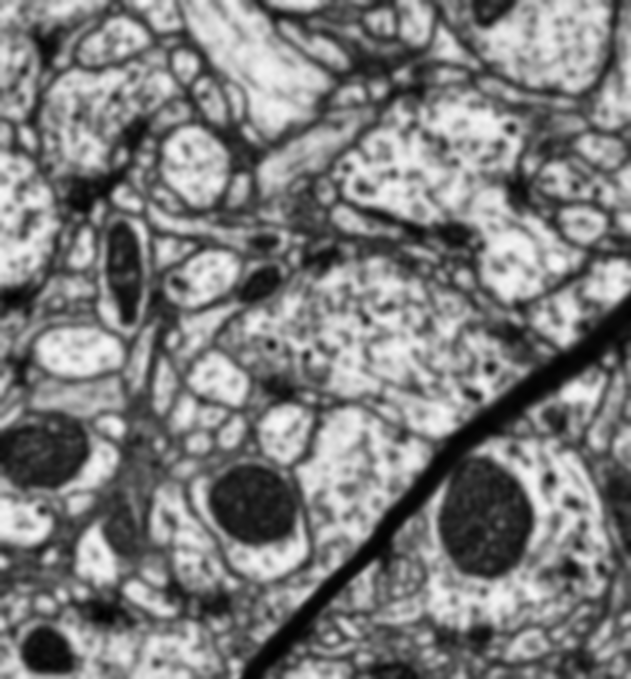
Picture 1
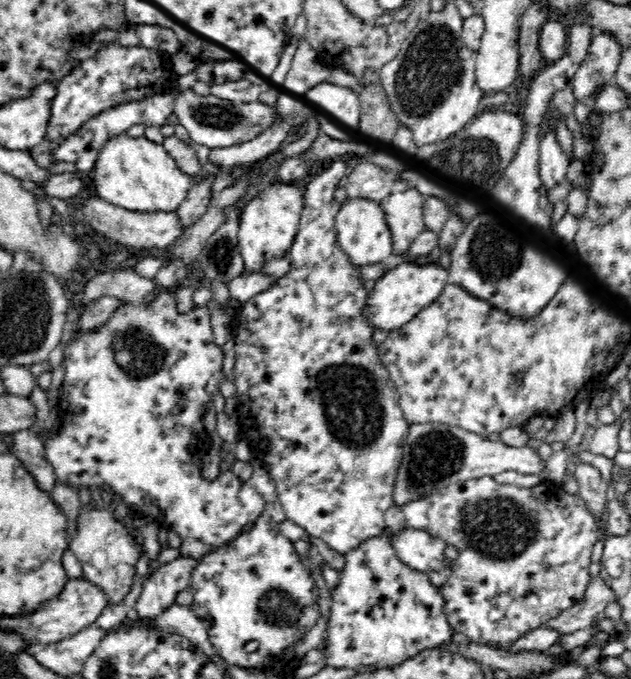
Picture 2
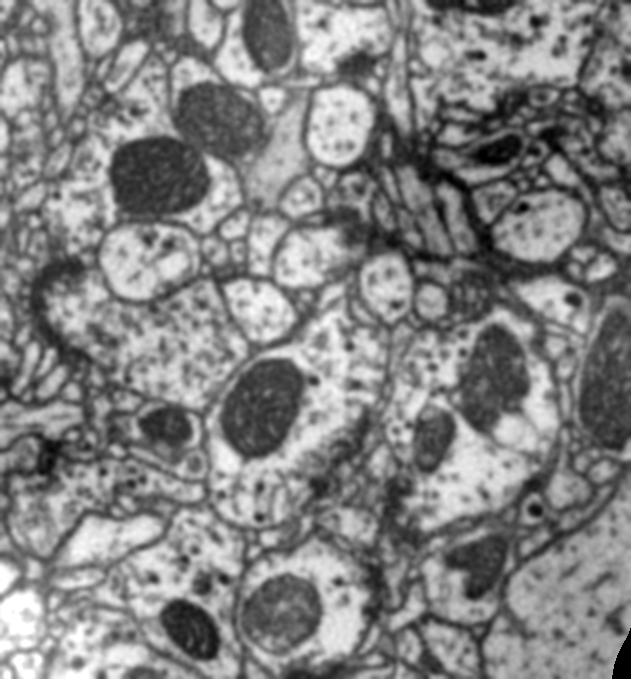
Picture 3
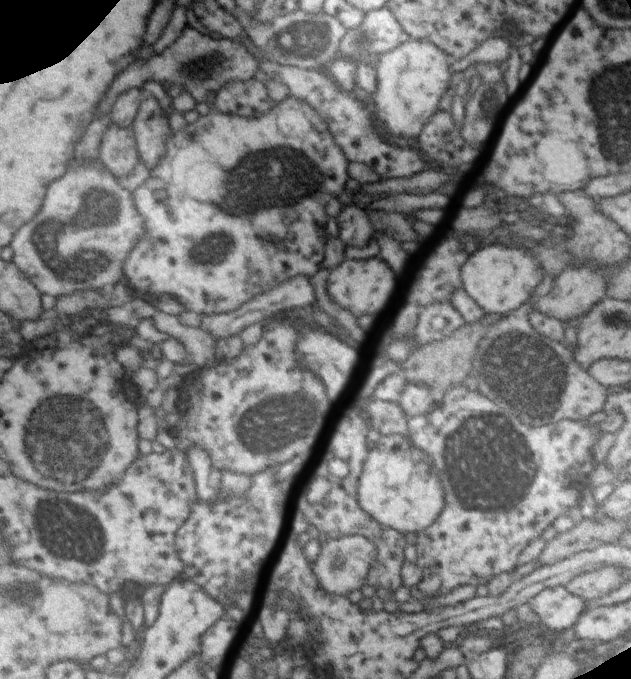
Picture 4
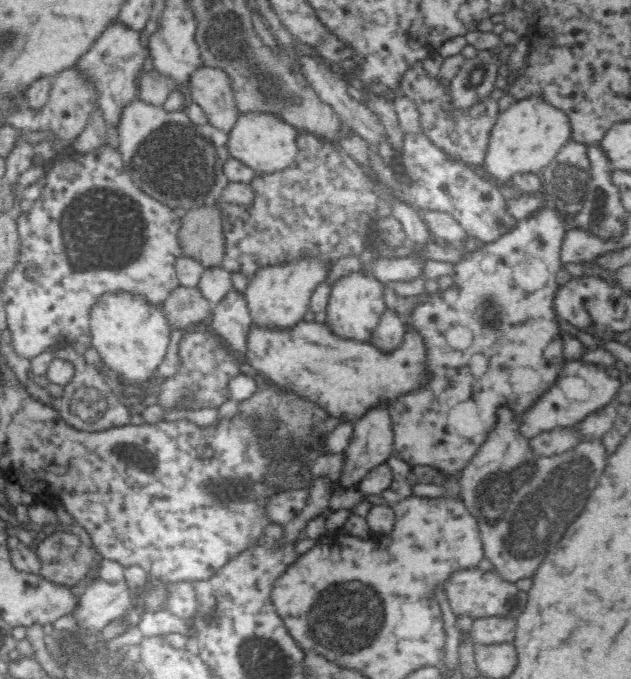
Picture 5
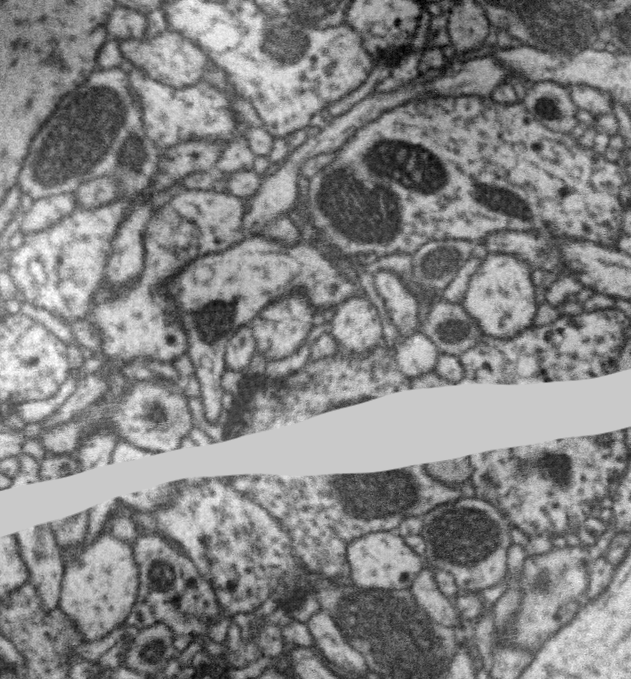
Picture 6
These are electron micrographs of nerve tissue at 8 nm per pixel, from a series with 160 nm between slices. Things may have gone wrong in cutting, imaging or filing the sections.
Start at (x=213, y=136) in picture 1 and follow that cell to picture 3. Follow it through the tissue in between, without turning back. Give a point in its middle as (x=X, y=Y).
(x=539, y=229)

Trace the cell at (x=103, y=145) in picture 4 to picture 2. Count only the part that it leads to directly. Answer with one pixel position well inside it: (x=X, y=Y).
(x=9, y=414)

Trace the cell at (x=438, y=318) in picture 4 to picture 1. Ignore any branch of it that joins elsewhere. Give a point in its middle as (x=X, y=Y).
(x=264, y=276)

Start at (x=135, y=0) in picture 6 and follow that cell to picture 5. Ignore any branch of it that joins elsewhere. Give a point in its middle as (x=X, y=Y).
(x=495, y=662)

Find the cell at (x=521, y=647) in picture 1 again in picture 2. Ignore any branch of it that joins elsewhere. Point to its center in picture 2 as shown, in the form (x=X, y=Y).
(x=598, y=593)

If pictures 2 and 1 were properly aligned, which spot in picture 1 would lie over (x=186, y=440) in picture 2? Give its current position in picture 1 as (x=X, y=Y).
(x=440, y=225)

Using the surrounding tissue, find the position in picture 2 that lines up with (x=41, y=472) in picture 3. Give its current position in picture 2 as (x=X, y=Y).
(x=554, y=528)

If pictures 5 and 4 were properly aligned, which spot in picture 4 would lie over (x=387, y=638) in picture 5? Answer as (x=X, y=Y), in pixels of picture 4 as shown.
(x=26, y=413)

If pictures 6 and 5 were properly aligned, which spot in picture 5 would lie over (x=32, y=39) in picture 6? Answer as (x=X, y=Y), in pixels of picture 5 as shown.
(x=591, y=593)

